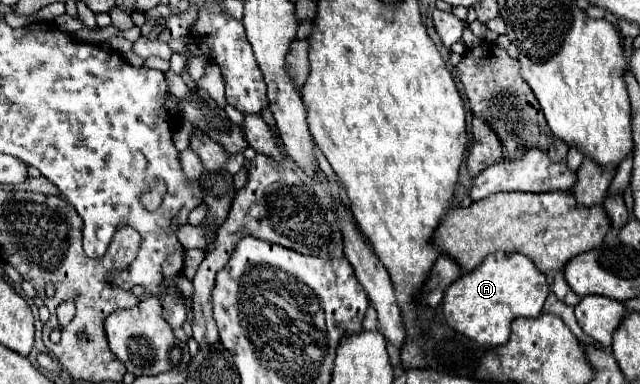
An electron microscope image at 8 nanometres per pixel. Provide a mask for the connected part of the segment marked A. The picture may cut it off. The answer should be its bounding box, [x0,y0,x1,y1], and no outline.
[442,253,550,345]

